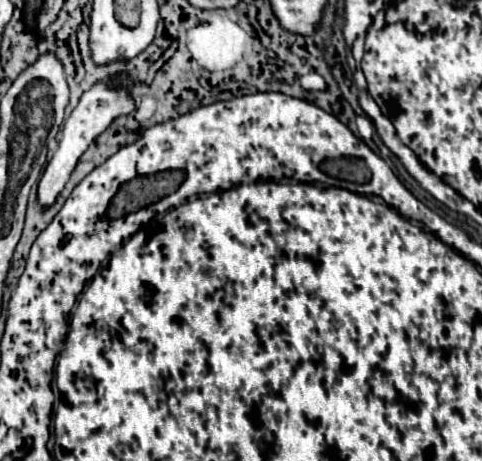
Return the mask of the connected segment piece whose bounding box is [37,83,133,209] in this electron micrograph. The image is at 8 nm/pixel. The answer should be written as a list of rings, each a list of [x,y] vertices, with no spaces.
[[[97,83],[93,85],[89,91],[83,93],[83,97],[79,99],[79,105],[73,109],[73,113],[67,117],[65,125],[63,125],[63,131],[61,131],[61,141],[59,141],[59,149],[55,151],[53,159],[47,163],[45,171],[43,171],[43,177],[39,181],[39,193],[37,193],[37,201],[39,201],[39,207],[43,209],[49,209],[51,205],[55,205],[57,201],[57,195],[63,191],[63,187],[67,185],[75,165],[79,163],[81,155],[87,151],[87,147],[95,141],[97,135],[101,135],[115,117],[119,115],[125,115],[133,109],[133,99],[129,97],[129,93],[125,89],[119,89],[119,91],[113,91],[109,89],[107,83]]]

